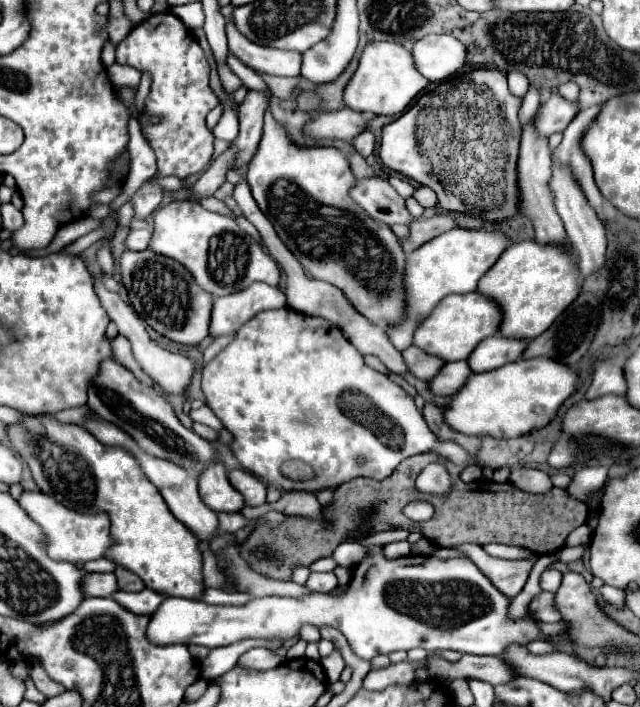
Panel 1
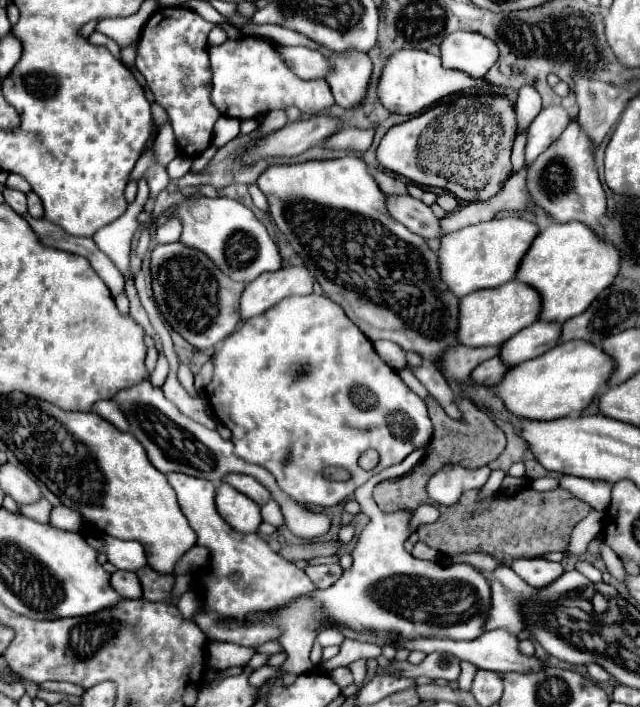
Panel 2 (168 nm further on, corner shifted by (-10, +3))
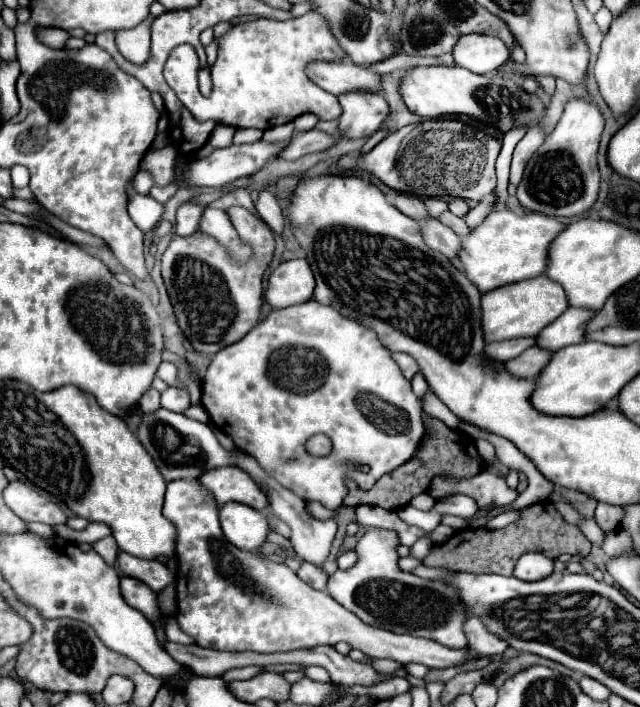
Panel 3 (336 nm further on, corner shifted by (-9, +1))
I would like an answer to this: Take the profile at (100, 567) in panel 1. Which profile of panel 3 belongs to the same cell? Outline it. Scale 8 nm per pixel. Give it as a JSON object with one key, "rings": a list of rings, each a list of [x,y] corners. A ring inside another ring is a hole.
{"rings":[[[107,536],[107,538],[99,540],[99,542],[95,542],[91,548],[97,550],[97,554],[99,554],[109,566],[115,564],[115,558],[117,558],[117,550],[119,550],[119,548],[117,548],[113,536]]]}

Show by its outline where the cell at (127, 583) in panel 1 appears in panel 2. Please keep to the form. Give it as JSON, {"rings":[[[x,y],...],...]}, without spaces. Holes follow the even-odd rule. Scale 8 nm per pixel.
{"rings":[[[144,566],[140,570],[136,570],[136,576],[142,584],[142,598],[150,600],[150,602],[168,602],[170,600],[170,592],[174,586],[174,576],[164,576],[164,574],[156,574],[150,566]]]}

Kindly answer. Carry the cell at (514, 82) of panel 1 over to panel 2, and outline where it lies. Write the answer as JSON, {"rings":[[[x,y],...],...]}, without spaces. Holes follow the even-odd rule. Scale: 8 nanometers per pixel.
{"rings":[[[522,86],[516,100],[516,114],[518,114],[518,132],[530,126],[530,122],[538,116],[542,110],[540,94],[532,86]]]}

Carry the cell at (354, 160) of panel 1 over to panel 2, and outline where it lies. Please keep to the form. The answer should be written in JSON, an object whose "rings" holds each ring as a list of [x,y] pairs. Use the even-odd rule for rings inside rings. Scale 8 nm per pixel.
{"rings":[[[374,170],[372,176],[384,194],[406,194],[406,184],[394,174],[388,174],[386,170]]]}

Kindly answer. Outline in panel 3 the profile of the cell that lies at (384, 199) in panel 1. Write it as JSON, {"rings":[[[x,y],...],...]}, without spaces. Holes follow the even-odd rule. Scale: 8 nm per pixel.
{"rings":[[[437,218],[435,220],[423,220],[421,230],[423,230],[423,236],[425,236],[425,244],[429,248],[441,252],[449,260],[457,258],[459,248],[463,248],[461,238],[451,228],[443,226]]]}

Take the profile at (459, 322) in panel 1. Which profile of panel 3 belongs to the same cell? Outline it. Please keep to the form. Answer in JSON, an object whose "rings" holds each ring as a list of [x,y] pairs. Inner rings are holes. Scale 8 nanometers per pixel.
{"rings":[[[547,274],[531,280],[521,280],[519,284],[505,284],[503,288],[495,288],[481,296],[485,340],[497,342],[497,340],[509,340],[509,338],[537,336],[547,324],[559,318],[559,314],[563,314],[567,306],[569,306],[569,300],[563,286],[547,278]]]}

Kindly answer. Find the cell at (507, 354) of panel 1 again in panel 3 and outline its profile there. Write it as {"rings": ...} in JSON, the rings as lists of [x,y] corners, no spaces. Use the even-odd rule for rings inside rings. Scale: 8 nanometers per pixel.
{"rings":[[[567,308],[565,314],[561,314],[553,324],[549,324],[539,336],[537,344],[539,348],[557,352],[559,348],[565,348],[569,344],[579,344],[585,338],[587,320],[595,316],[595,310],[585,308]]]}

